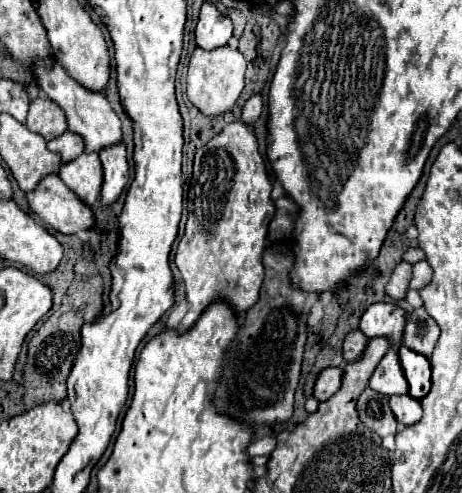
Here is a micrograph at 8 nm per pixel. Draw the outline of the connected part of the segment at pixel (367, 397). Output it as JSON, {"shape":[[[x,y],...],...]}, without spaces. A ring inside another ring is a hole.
{"shape":[[[367,387],[357,401],[357,413],[359,413],[361,421],[377,435],[387,437],[387,435],[397,433],[397,421],[389,409],[387,395],[381,395],[381,393],[373,391],[371,387]]]}

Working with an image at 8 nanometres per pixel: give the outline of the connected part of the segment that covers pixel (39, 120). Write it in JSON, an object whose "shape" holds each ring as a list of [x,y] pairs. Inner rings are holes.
{"shape":[[[37,97],[27,115],[27,129],[43,135],[47,141],[63,135],[67,131],[67,117],[59,105],[47,97]]]}

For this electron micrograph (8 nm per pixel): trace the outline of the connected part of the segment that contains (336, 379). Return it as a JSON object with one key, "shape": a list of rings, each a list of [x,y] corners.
{"shape":[[[341,367],[323,369],[319,379],[317,379],[317,383],[315,383],[315,399],[327,401],[331,395],[335,395],[337,389],[341,387],[341,377],[343,377],[343,369]]]}

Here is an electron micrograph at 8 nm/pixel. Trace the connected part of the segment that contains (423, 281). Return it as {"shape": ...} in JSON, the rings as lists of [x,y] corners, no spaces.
{"shape":[[[421,261],[421,263],[415,263],[413,265],[413,279],[411,279],[411,289],[423,289],[429,281],[431,281],[431,275],[433,275],[433,269],[429,267],[427,261]]]}

